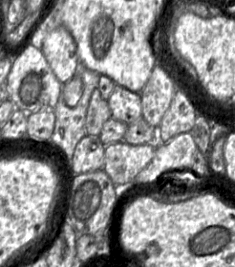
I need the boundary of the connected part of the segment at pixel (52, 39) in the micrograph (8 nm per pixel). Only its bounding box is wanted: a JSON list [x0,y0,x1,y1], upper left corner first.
[41,26,79,83]

